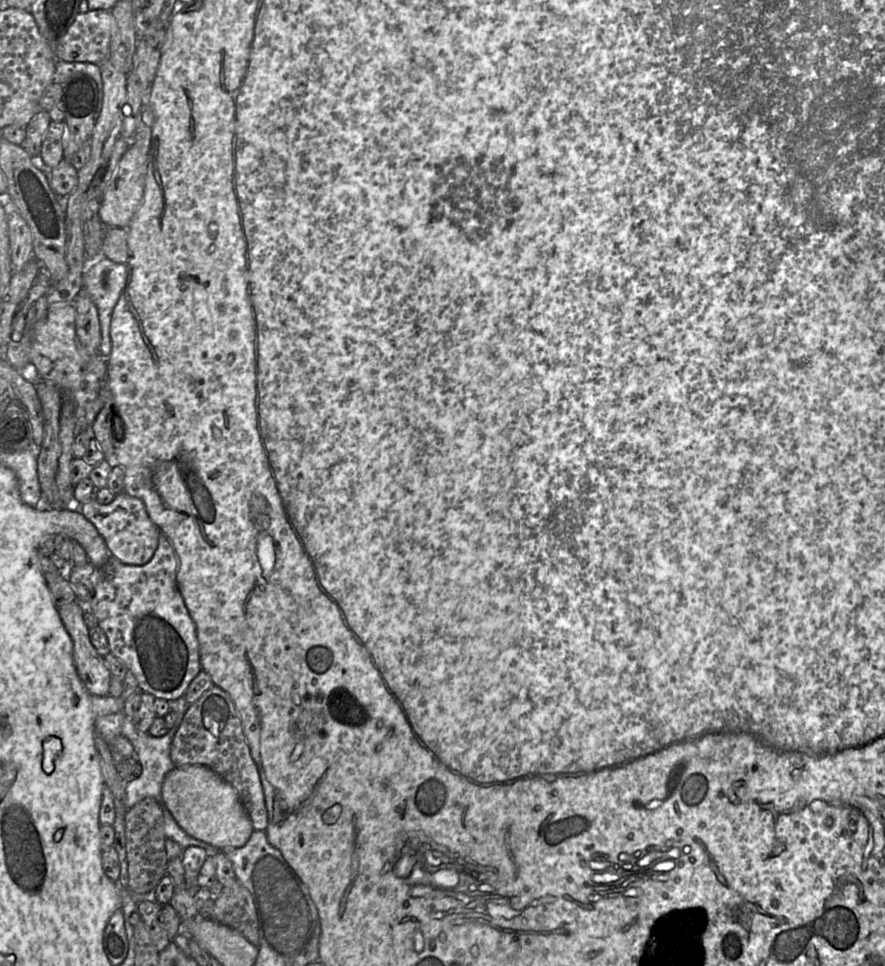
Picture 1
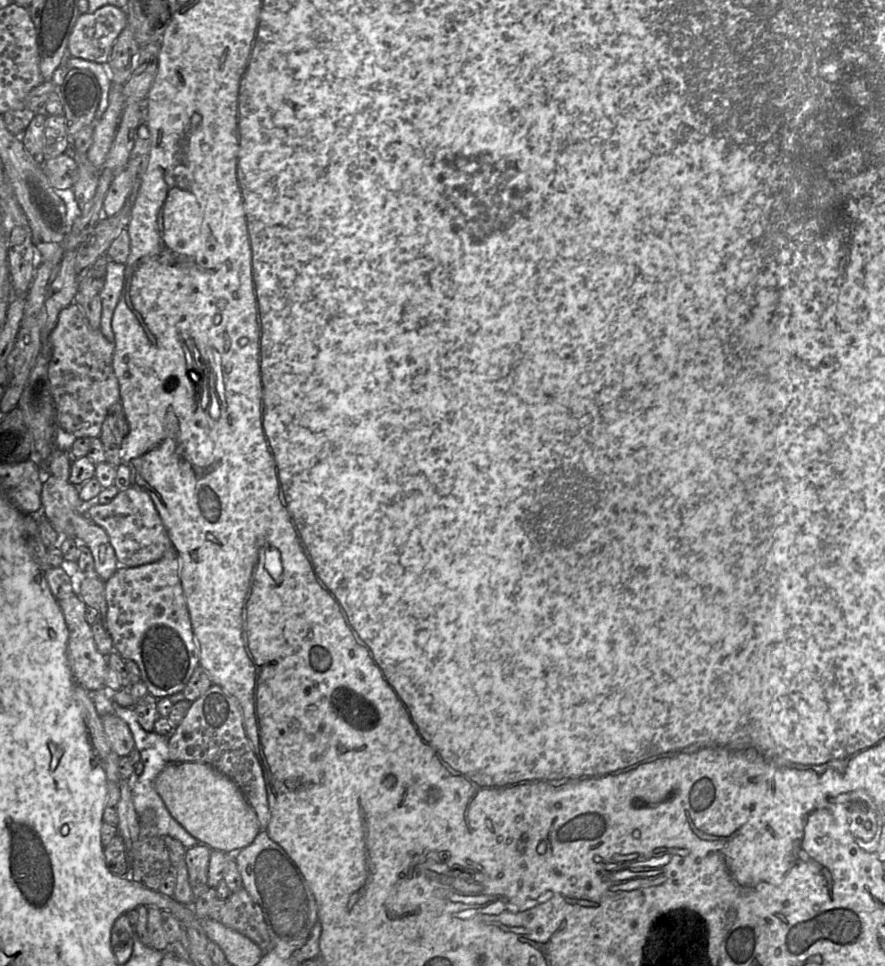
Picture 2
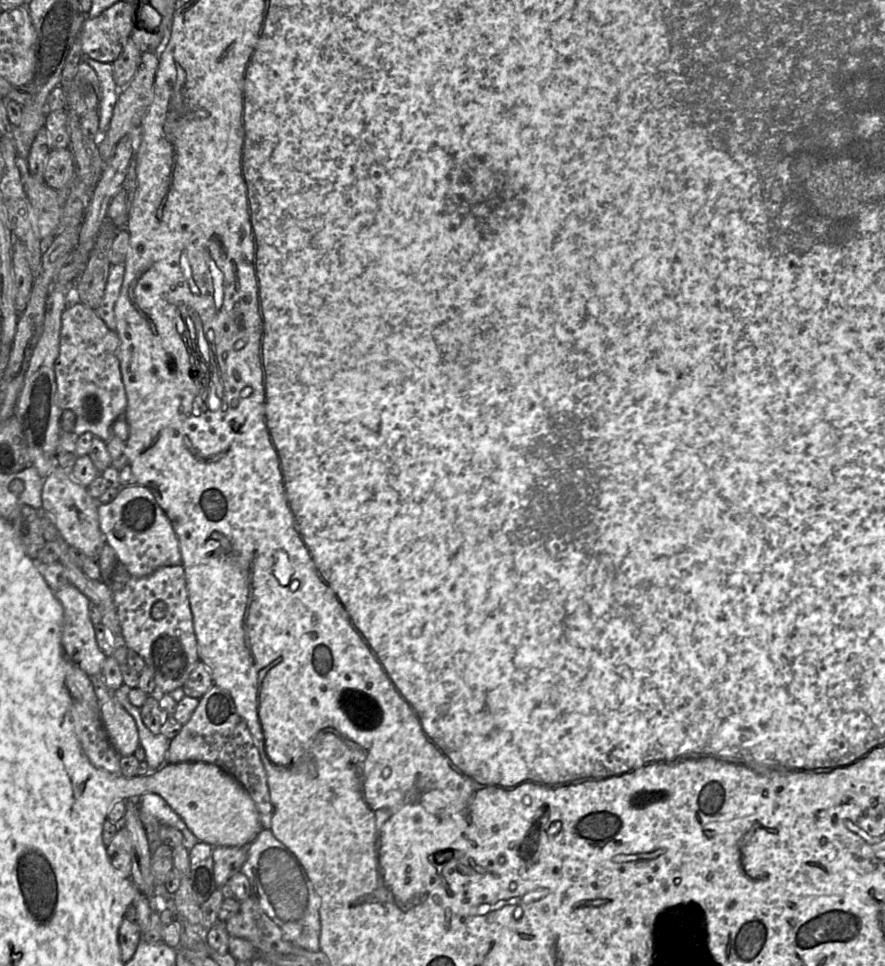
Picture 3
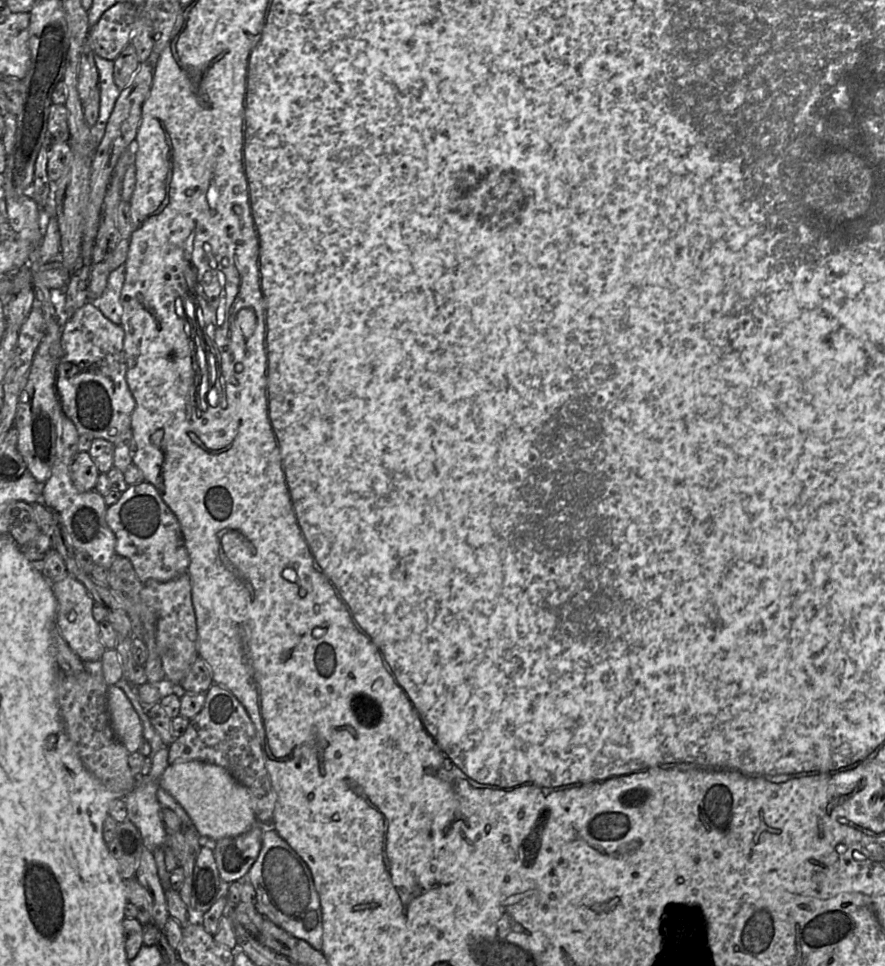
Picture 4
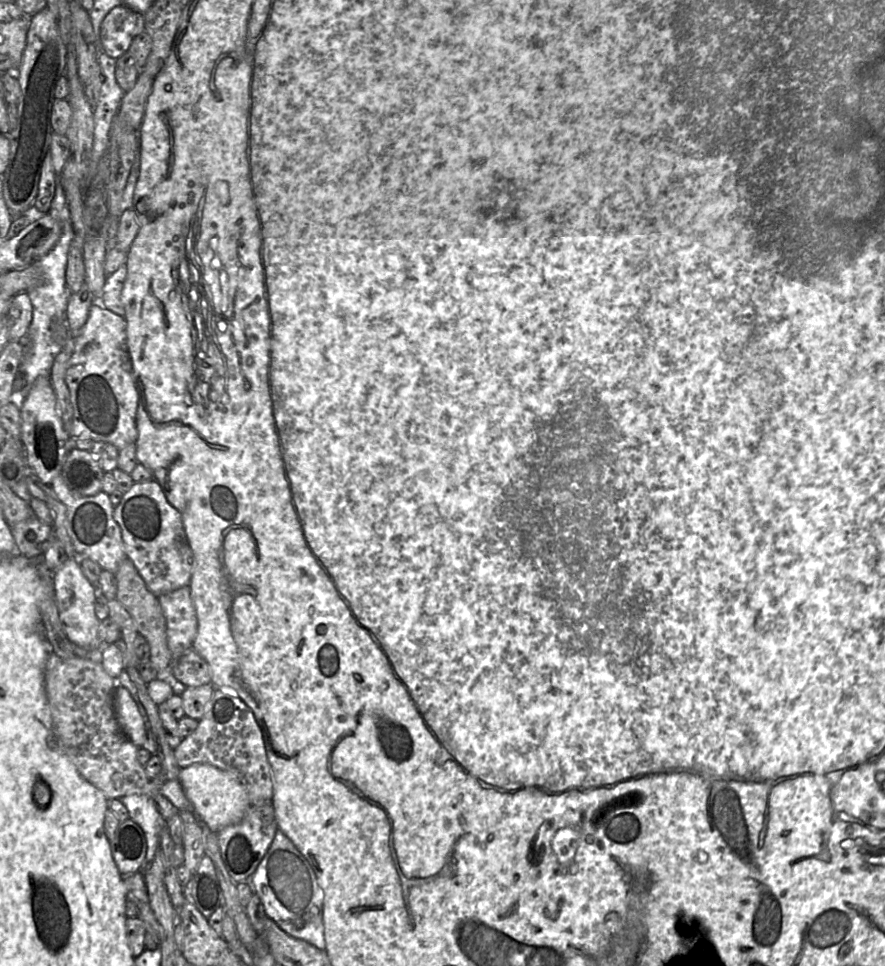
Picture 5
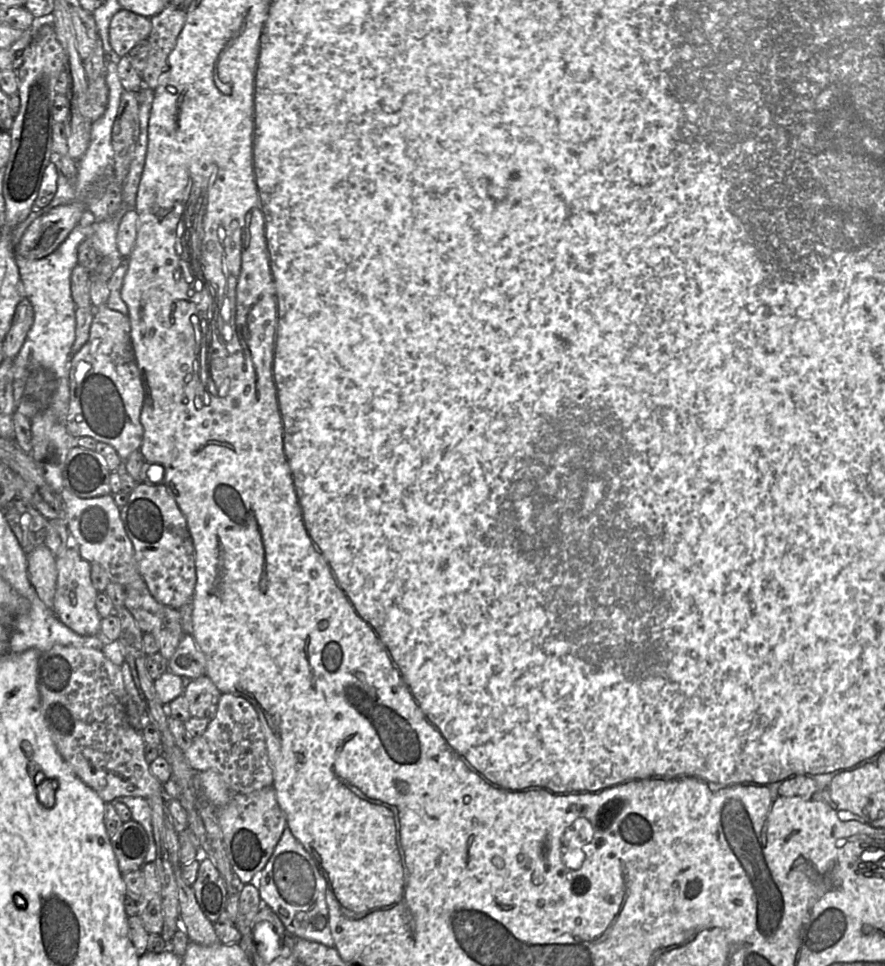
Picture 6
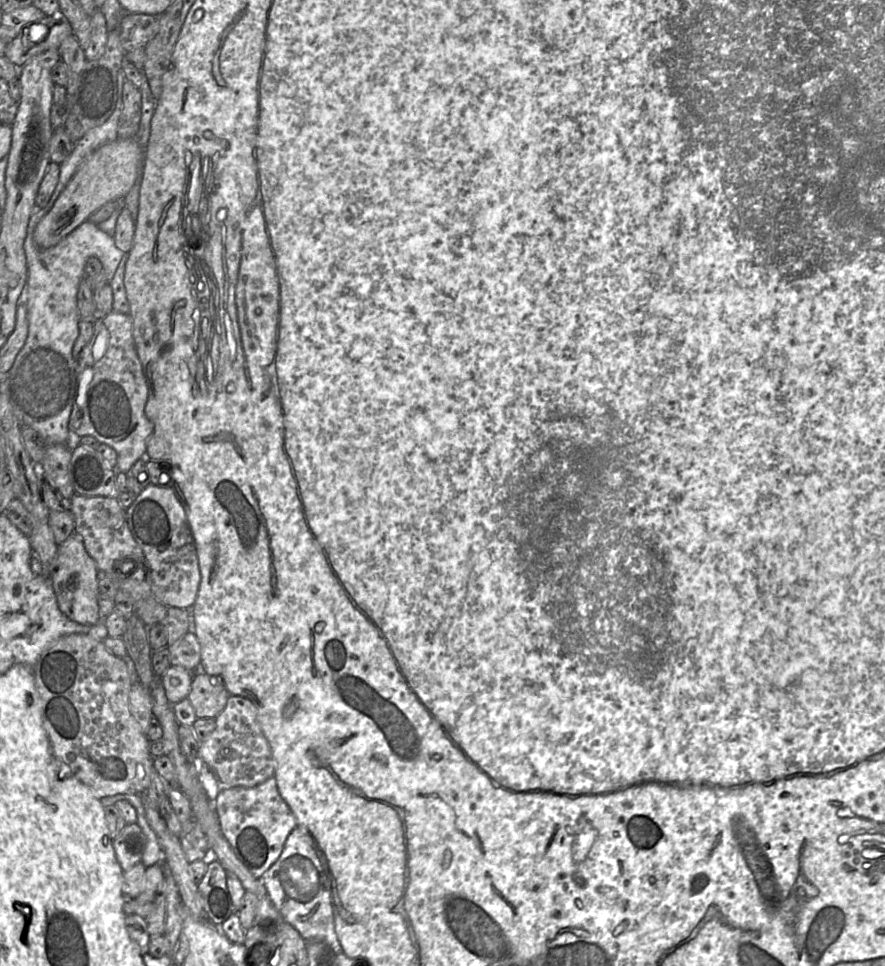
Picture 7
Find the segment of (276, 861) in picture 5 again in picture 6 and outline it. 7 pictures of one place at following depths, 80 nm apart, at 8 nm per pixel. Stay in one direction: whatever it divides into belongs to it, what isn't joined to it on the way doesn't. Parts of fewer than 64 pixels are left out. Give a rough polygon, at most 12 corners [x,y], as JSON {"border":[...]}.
{"border":[[285,828],[251,884],[289,935],[334,947],[325,879]]}

